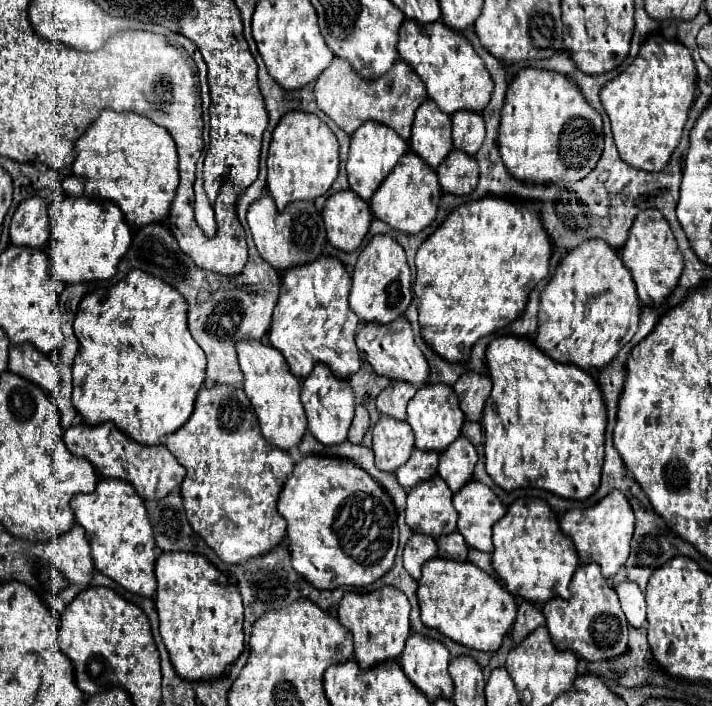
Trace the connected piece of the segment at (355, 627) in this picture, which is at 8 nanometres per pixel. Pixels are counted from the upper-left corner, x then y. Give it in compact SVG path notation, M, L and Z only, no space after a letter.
M381 587L371 593L345 593L337 617L353 633L355 645L355 661L359 667L375 667L379 663L397 659L405 647L409 637L409 601L407 597L395 587Z

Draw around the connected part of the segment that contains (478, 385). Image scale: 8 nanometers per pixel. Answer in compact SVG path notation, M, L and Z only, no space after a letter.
M467 371L453 385L453 391L459 397L459 405L463 407L465 417L469 421L481 421L483 405L491 393L491 379L487 375Z

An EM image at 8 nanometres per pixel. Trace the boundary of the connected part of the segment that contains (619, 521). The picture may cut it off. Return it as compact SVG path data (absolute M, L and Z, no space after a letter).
M619 491L609 493L597 505L587 509L571 509L561 517L561 531L563 535L571 537L579 561L581 563L597 563L601 567L603 577L613 577L627 561L629 543L633 537L635 515L631 505L627 503L625 495Z

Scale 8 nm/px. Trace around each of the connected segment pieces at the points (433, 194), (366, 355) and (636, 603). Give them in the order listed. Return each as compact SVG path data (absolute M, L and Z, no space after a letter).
M407 151L399 159L395 169L389 173L389 177L375 191L375 195L369 201L369 207L377 219L389 223L393 229L399 229L409 235L417 235L419 231L423 231L427 225L433 223L437 215L439 199L441 199L441 187L435 171L427 167L427 163L419 159L419 155Z
M399 317L393 323L387 325L379 325L379 323L365 323L361 327L361 331L355 337L357 341L357 349L361 353L361 359L365 359L375 373L387 377L387 379L395 379L395 381L407 381L413 383L415 387L423 387L427 383L429 377L429 365L423 357L423 353L419 351L419 347L413 341L413 331L411 325L405 317Z
M623 581L615 585L615 591L619 595L623 613L631 627L643 627L645 623L645 593L639 589L639 585L631 581Z

